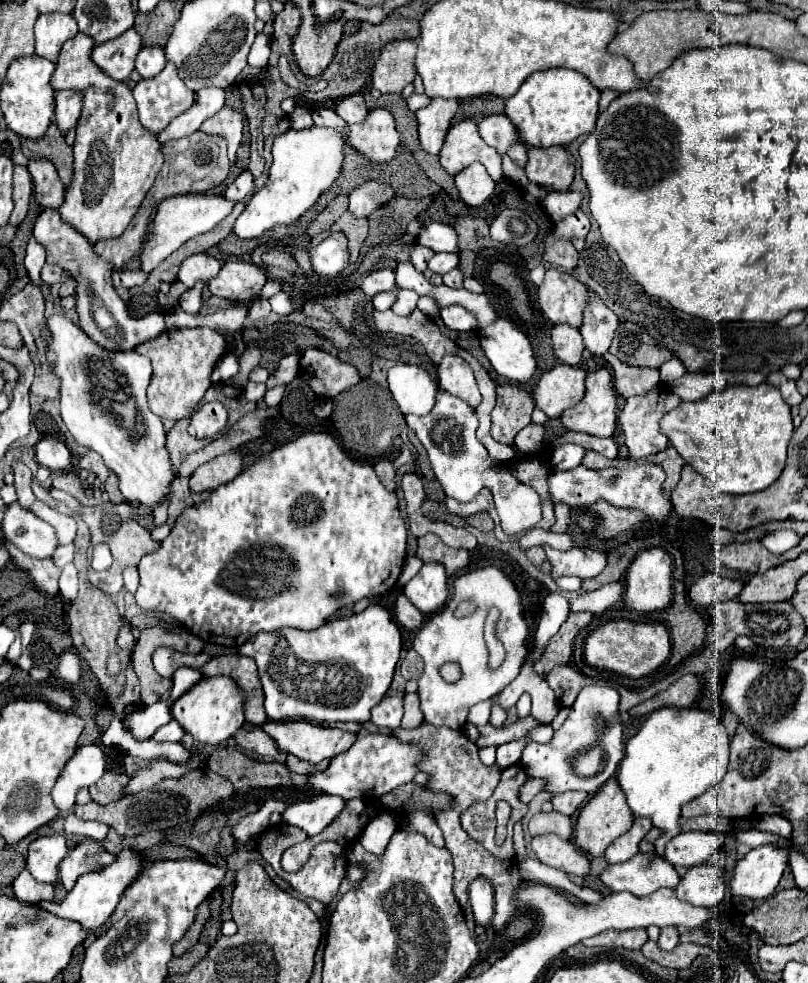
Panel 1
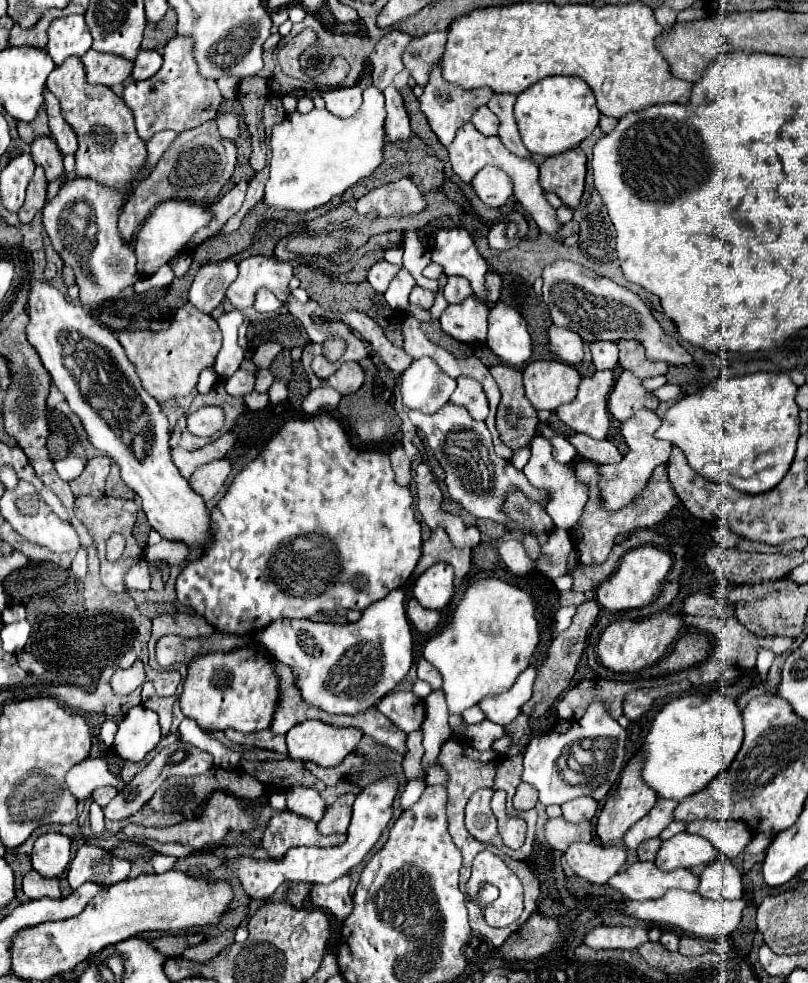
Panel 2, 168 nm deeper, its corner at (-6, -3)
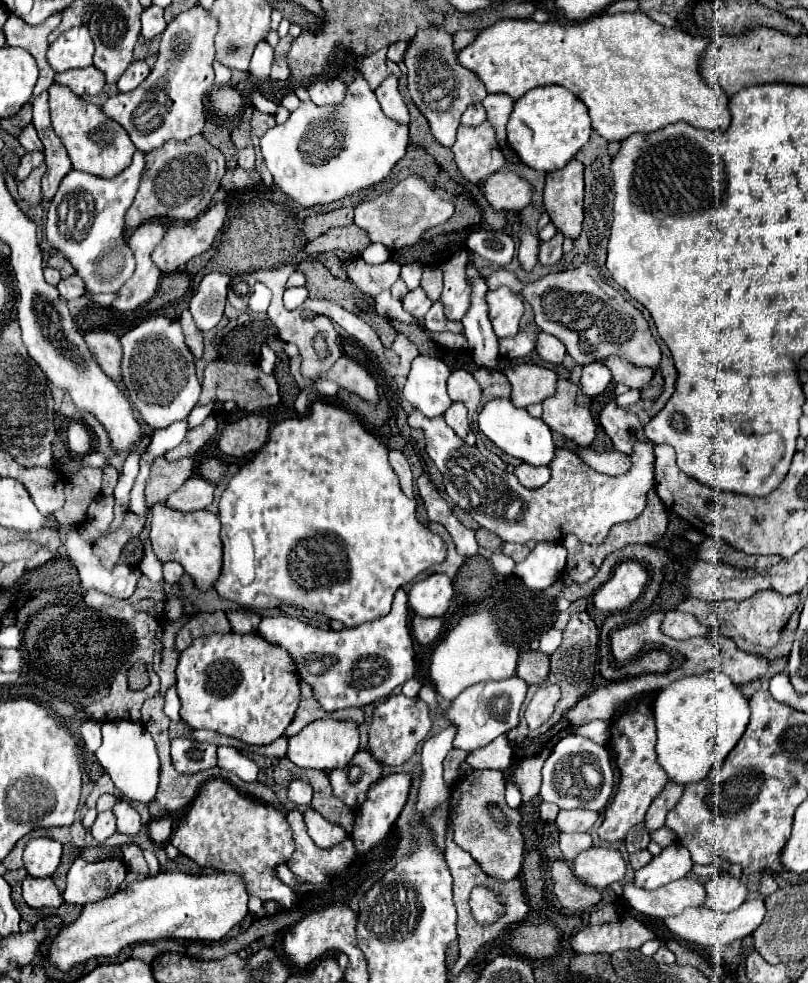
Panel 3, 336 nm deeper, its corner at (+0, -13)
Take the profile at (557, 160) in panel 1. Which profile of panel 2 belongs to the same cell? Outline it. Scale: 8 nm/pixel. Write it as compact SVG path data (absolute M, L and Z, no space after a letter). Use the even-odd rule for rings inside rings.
M579 147L555 157L547 157L539 165L539 185L545 191L559 195L563 205L575 209L583 195L585 165L587 157Z

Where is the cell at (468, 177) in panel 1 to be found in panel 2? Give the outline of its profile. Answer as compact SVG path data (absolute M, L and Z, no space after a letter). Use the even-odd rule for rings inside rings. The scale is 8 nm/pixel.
M483 167L471 181L477 197L489 207L501 207L511 197L511 179L499 167Z

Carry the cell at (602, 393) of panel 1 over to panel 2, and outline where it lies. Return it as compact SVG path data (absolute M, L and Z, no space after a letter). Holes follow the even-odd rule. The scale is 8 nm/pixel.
M595 371L579 385L577 397L559 407L557 417L573 431L593 439L605 439L609 433L609 391L613 389L613 371Z

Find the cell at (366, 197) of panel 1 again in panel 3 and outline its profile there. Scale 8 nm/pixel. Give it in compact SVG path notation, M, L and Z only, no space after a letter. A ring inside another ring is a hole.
M409 175L405 181L395 185L389 193L379 195L373 201L359 203L355 207L355 225L367 231L373 243L383 243L387 249L401 249L421 241L427 229L445 223L453 215L453 211L455 211L453 203L441 199L423 177Z

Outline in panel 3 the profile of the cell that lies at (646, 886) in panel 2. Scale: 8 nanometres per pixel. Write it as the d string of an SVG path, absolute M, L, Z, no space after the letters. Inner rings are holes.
M691 877L671 881L657 891L645 891L633 883L623 883L623 895L635 911L659 919L683 913L687 907L701 907L705 903L705 887Z

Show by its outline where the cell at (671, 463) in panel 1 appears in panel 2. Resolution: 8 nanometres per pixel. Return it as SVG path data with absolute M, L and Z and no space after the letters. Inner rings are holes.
M581 459L575 465L575 473L577 473L577 477L581 481L585 481L585 485L589 485L589 491L591 491L591 497L589 497L589 501L585 505L585 511L583 511L581 519L571 529L573 543L581 549L581 563L585 563L585 565L603 563L607 559L607 555L609 555L609 551L615 545L615 539L619 535L627 535L631 531L639 531L639 529L657 525L679 503L679 497L677 497L673 485L669 481L669 475L667 475L667 465L659 465L651 473L647 489L643 489L641 495L631 501L631 505L621 507L619 511L607 511L607 507L603 507L601 493L599 493L599 477L601 477L601 473L599 473L599 465L597 463Z

